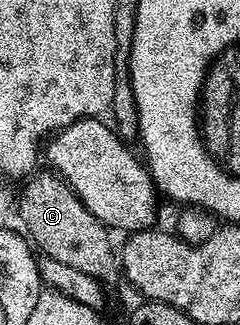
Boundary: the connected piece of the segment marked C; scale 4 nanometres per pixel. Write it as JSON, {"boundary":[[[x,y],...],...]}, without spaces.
{"boundary":[[[46,172],[28,176],[23,194],[17,197],[17,217],[27,228],[26,236],[35,240],[34,248],[43,257],[52,257],[69,267],[77,267],[77,271],[85,271],[85,275],[93,275],[93,279],[98,281],[110,283],[120,280],[121,265],[117,260],[116,246],[115,249],[111,246],[112,234],[107,226],[99,222],[97,215],[93,215],[85,203],[81,203],[64,177]]]}

